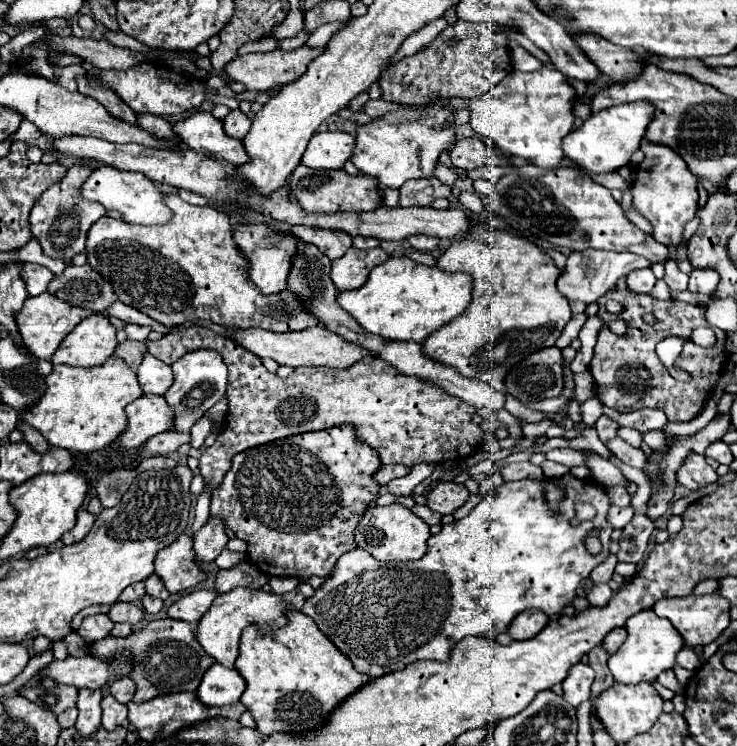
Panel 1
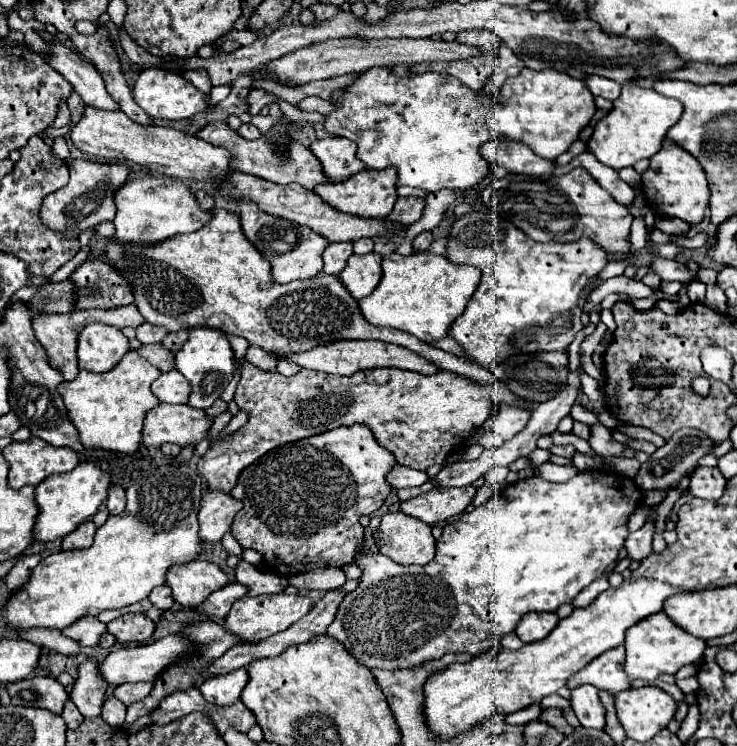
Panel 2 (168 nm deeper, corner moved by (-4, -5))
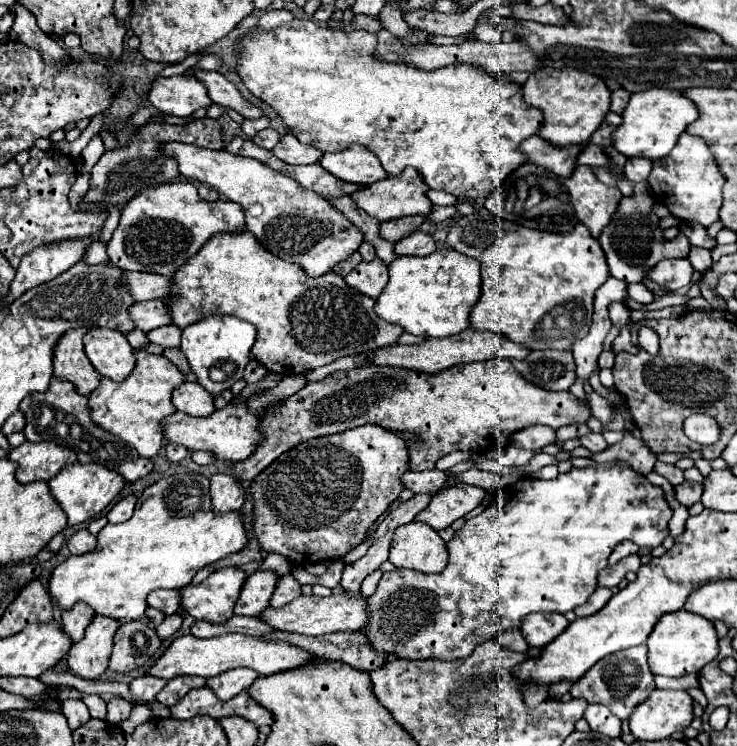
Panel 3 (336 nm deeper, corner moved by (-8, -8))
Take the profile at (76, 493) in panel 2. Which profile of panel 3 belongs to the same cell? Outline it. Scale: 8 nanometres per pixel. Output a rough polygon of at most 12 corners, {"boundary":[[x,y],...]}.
{"boundary":[[99,463],[63,467],[49,483],[81,525],[119,495],[125,481]]}

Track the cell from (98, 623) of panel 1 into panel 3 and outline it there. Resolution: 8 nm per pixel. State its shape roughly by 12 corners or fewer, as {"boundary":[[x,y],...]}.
{"boundary":[[77,603],[61,613],[63,629],[73,643],[83,639],[95,611]]}

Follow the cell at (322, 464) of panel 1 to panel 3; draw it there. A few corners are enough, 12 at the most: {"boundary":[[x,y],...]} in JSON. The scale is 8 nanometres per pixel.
{"boundary":[[379,425],[309,439],[253,483],[255,535],[299,565],[357,547],[403,491]]}

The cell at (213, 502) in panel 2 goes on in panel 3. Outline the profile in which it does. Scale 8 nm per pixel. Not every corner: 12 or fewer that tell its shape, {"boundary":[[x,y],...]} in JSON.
{"boundary":[[227,473],[211,475],[217,513],[243,507],[245,489]]}

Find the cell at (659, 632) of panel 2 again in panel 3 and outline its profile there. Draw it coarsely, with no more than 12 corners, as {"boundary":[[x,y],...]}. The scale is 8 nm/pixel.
{"boundary":[[679,609],[647,639],[655,675],[697,675],[719,655],[709,619]]}

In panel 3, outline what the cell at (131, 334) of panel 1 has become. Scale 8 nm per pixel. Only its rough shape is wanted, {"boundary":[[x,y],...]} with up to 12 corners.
{"boundary":[[165,325],[147,333],[151,343],[179,347],[181,329]]}

